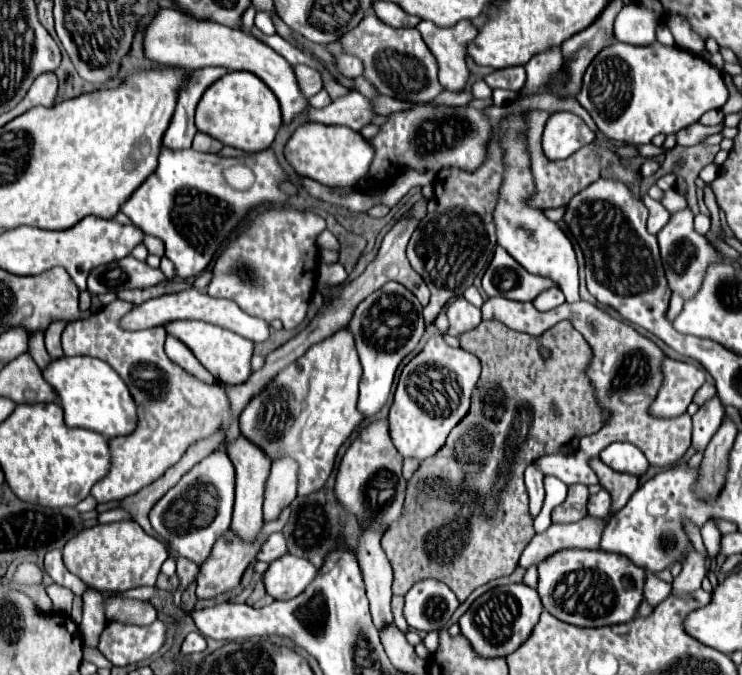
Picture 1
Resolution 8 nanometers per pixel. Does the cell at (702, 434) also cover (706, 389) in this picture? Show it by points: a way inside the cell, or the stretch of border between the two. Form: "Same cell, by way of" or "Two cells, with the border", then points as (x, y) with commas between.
Two cells, with the border (700, 406), (702, 406), (706, 401), (708, 401), (708, 399), (711, 399), (712, 397), (714, 397), (714, 395), (717, 394)

